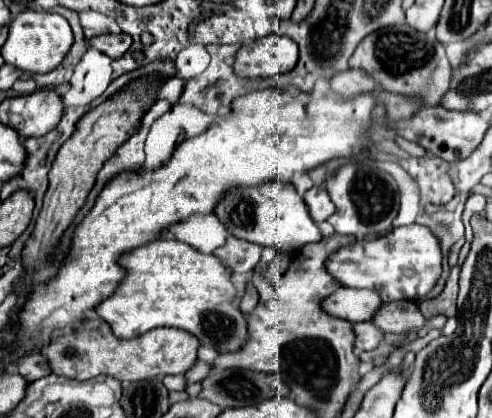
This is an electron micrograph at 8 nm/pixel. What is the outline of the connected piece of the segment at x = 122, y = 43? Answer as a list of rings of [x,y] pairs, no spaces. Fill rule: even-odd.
[[[101,34],[91,38],[91,46],[97,48],[99,52],[107,54],[109,58],[117,60],[125,54],[125,50],[131,48],[131,36],[129,34]]]

